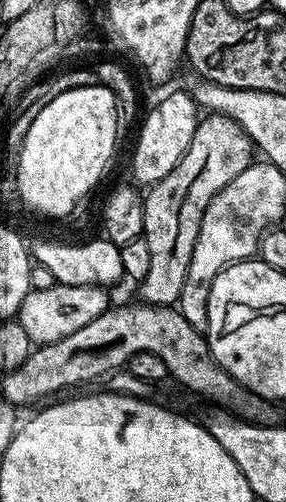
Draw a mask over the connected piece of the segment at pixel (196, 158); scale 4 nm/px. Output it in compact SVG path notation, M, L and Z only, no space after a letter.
M208 113L201 116L196 127L196 134L186 151L186 155L161 181L151 186L150 195L143 198L144 204L144 233L150 247L150 271L146 271L142 288L143 300L150 305L175 306L180 299L180 292L186 279L186 271L190 267L190 259L194 251L194 243L198 239L198 231L202 219L206 215L206 207L228 186L239 173L253 164L254 146L251 139L242 131L240 124L221 113Z

